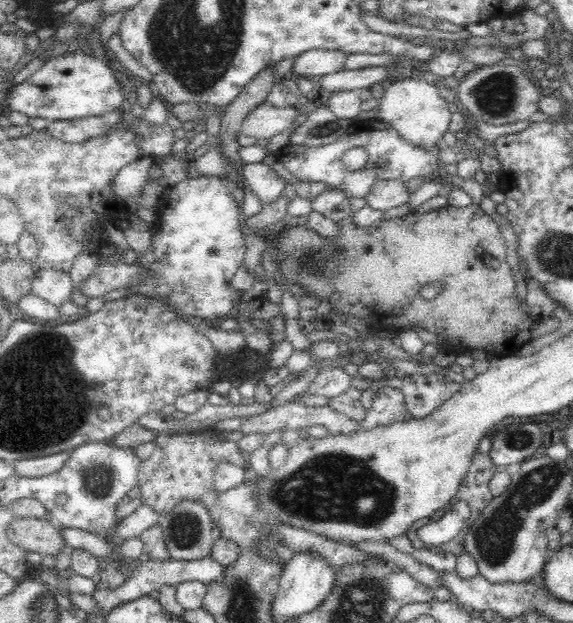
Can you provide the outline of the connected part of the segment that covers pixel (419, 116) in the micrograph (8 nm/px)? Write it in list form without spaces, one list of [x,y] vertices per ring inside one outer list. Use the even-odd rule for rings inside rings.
[[[404,76],[403,80],[384,88],[377,102],[375,118],[390,124],[404,140],[428,148],[435,146],[442,138],[442,134],[448,131],[450,116],[448,103],[438,95],[438,90],[430,77],[414,80]]]

